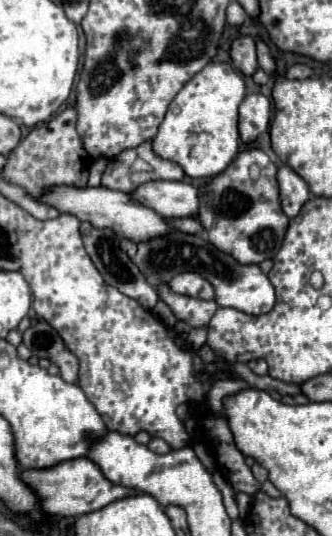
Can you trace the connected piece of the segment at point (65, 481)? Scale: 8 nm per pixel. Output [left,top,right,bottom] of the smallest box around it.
[21,457,133,517]

